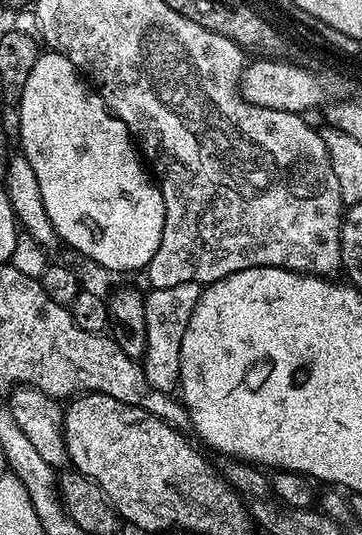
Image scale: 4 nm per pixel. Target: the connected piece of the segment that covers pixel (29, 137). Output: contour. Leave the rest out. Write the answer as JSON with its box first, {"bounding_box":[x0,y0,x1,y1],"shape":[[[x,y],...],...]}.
{"bounding_box":[16,51,166,273],"shape":[[[57,51],[39,52],[36,67],[32,67],[16,105],[18,137],[22,140],[20,153],[32,167],[32,175],[36,175],[40,199],[44,199],[44,211],[48,211],[57,240],[114,273],[145,270],[162,242],[166,212],[159,182],[152,176],[129,127],[110,112],[80,70]]]}

